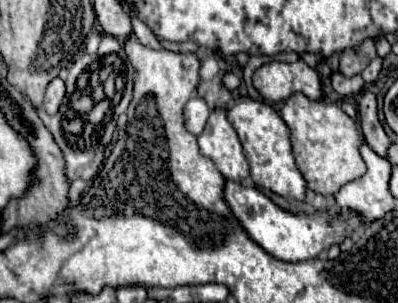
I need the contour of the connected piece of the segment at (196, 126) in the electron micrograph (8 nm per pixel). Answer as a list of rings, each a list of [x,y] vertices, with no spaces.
[[[193,97],[187,101],[187,105],[185,105],[185,127],[189,133],[201,135],[201,131],[205,129],[207,117],[209,117],[209,107],[203,99]]]

